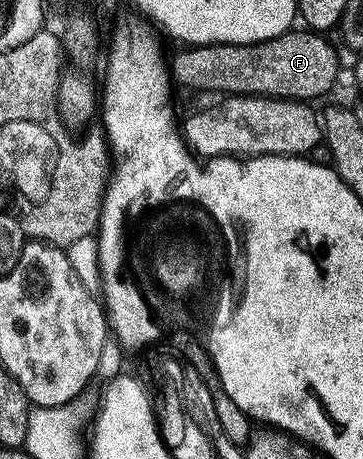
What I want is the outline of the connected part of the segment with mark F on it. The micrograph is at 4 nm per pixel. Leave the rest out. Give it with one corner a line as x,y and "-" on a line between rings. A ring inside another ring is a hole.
291,31
262,45
186,47
169,62
173,80
186,89
211,89
231,97
273,97
315,103
334,89
340,75
339,50
313,31

